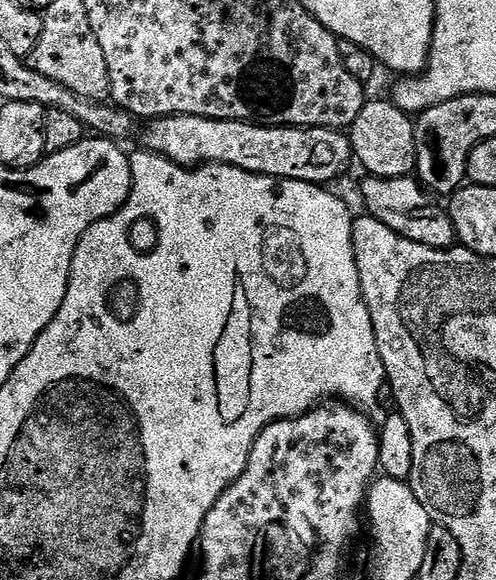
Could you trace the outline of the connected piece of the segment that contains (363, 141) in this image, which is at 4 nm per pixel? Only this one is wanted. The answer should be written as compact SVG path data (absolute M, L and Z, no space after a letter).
M365 101L362 112L358 112L358 120L350 127L350 137L352 139L352 153L357 163L368 169L367 173L374 178L407 178L416 168L416 127L413 119L400 109L395 101L372 102Z

